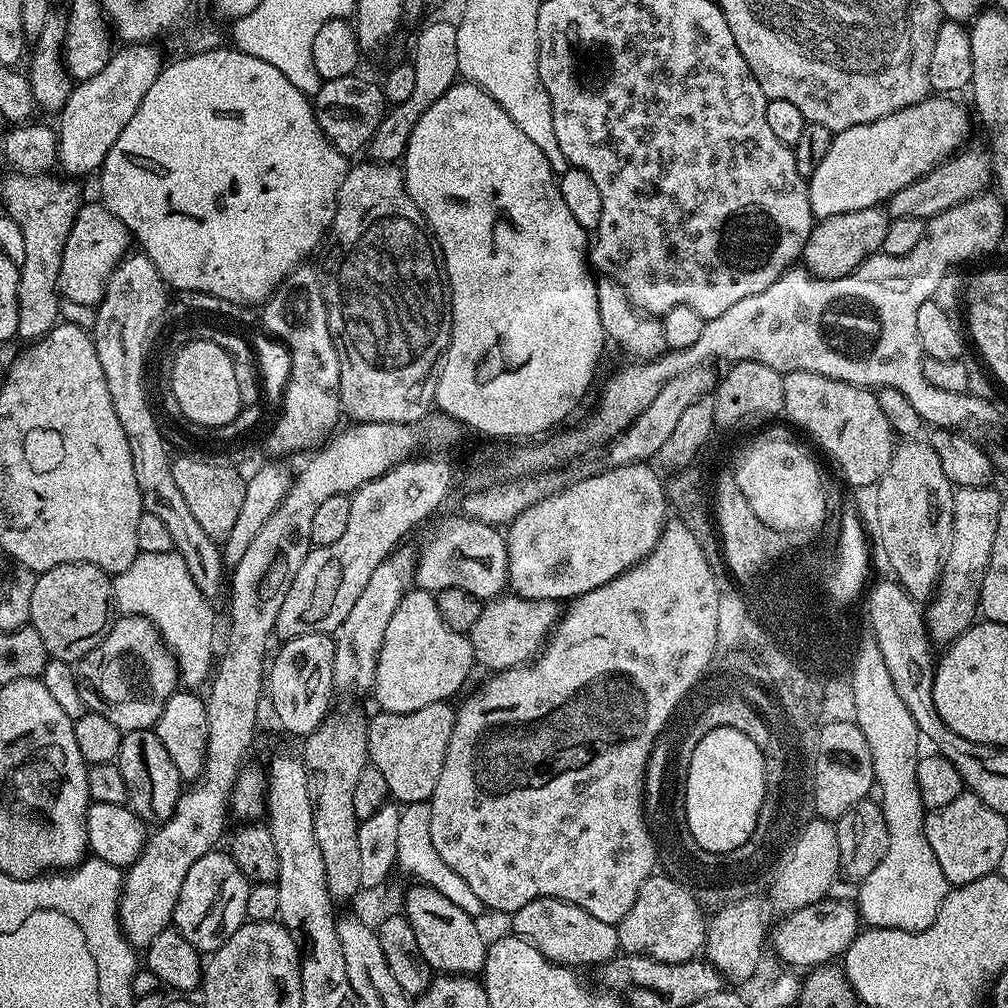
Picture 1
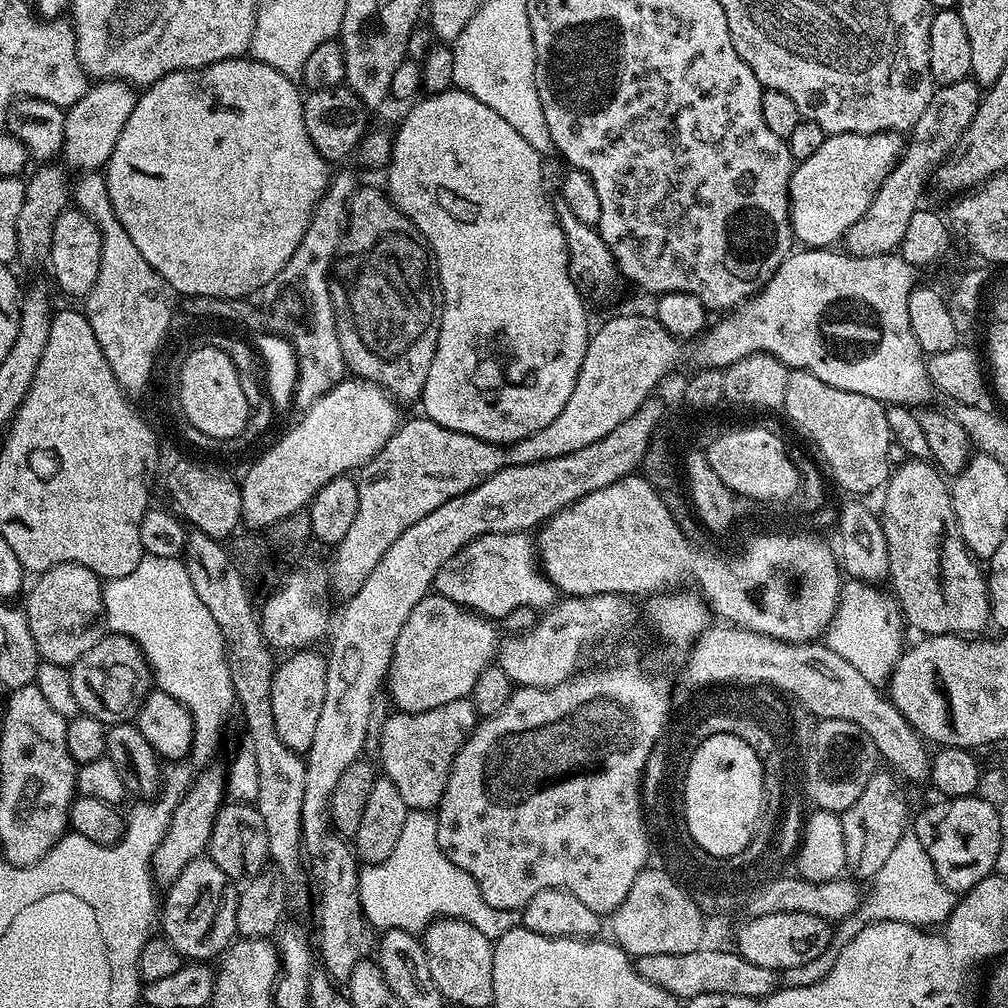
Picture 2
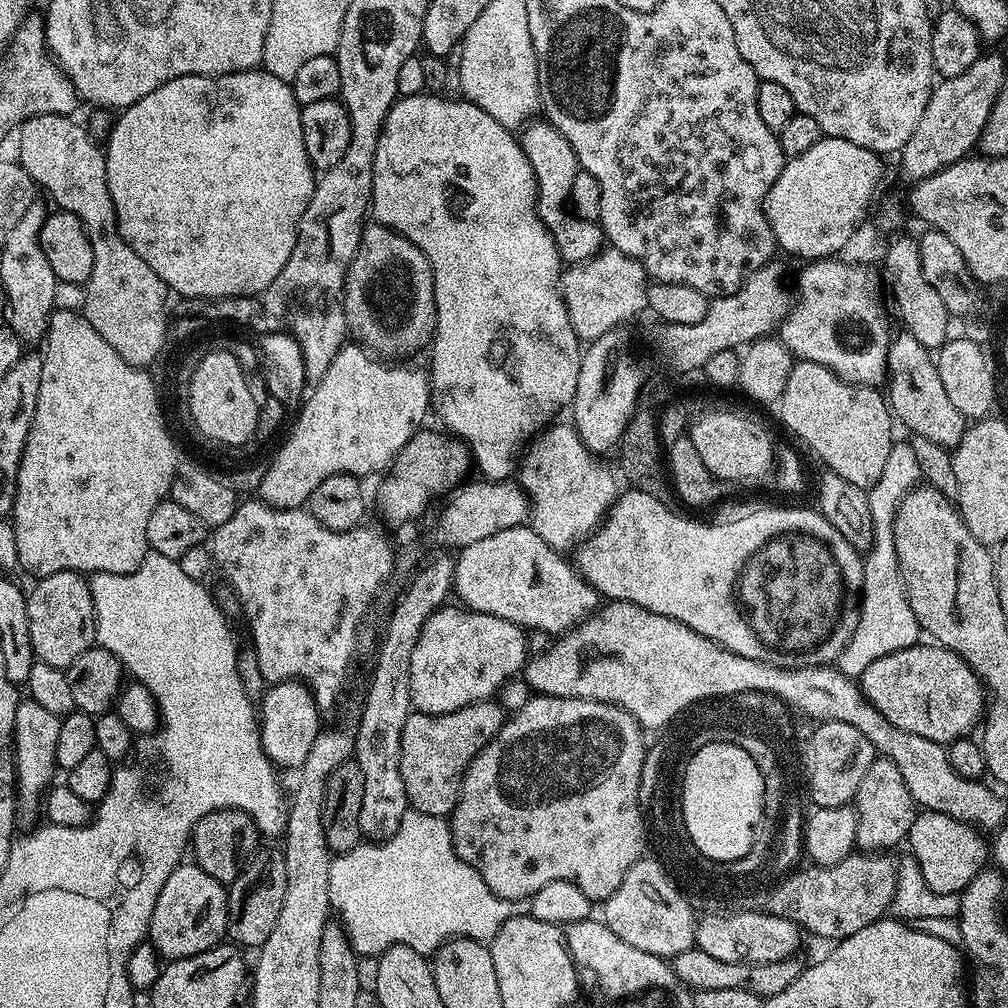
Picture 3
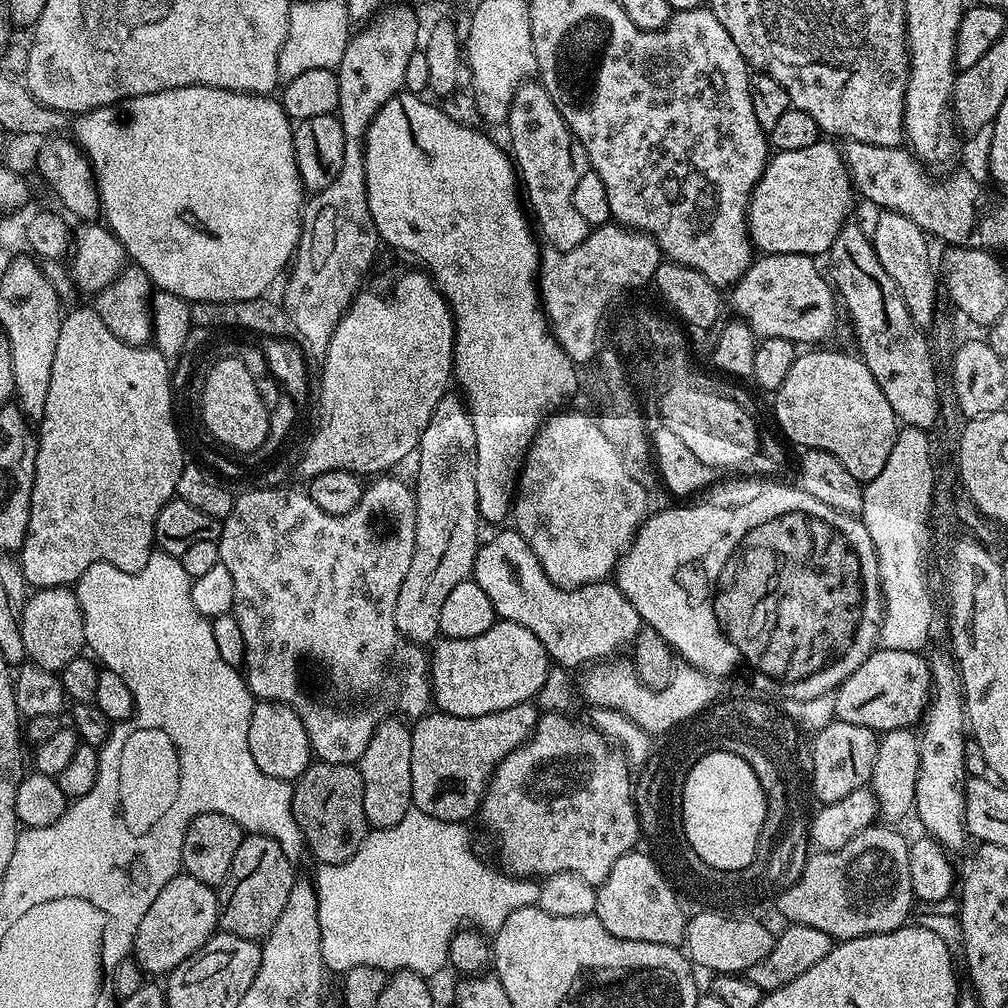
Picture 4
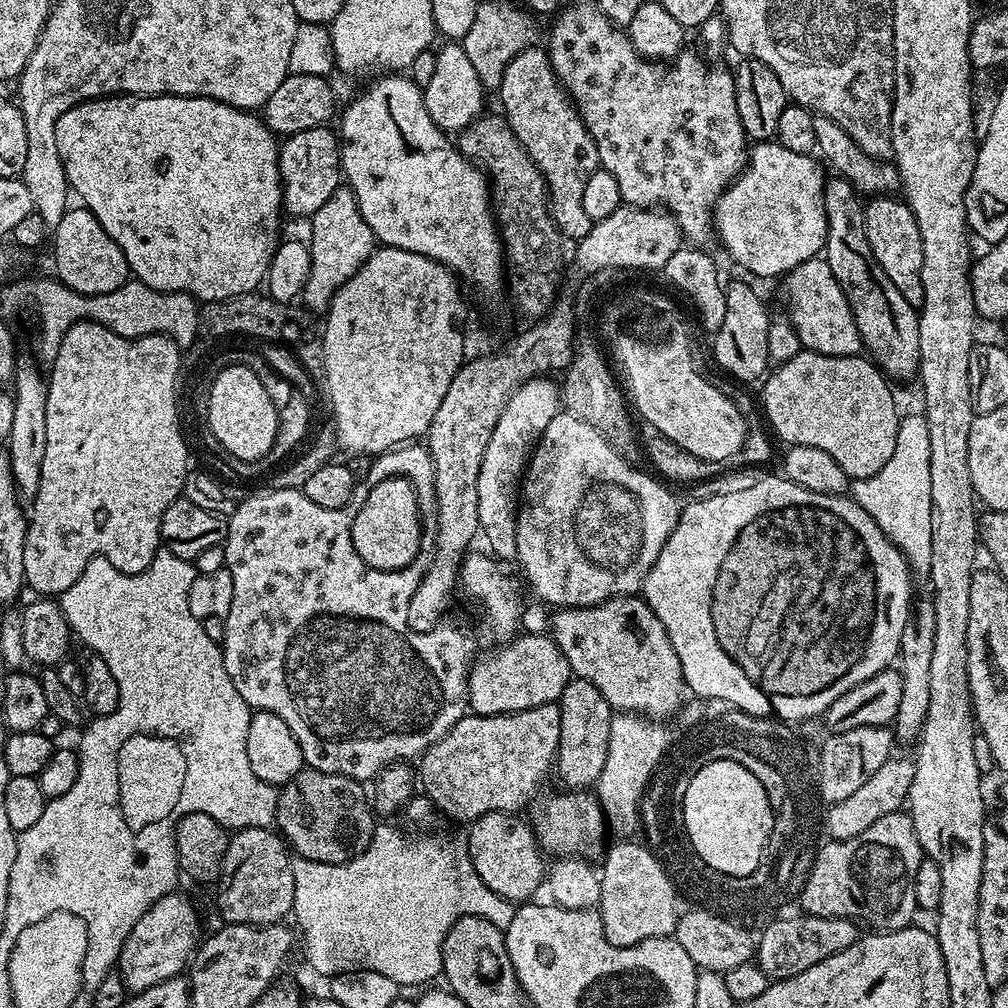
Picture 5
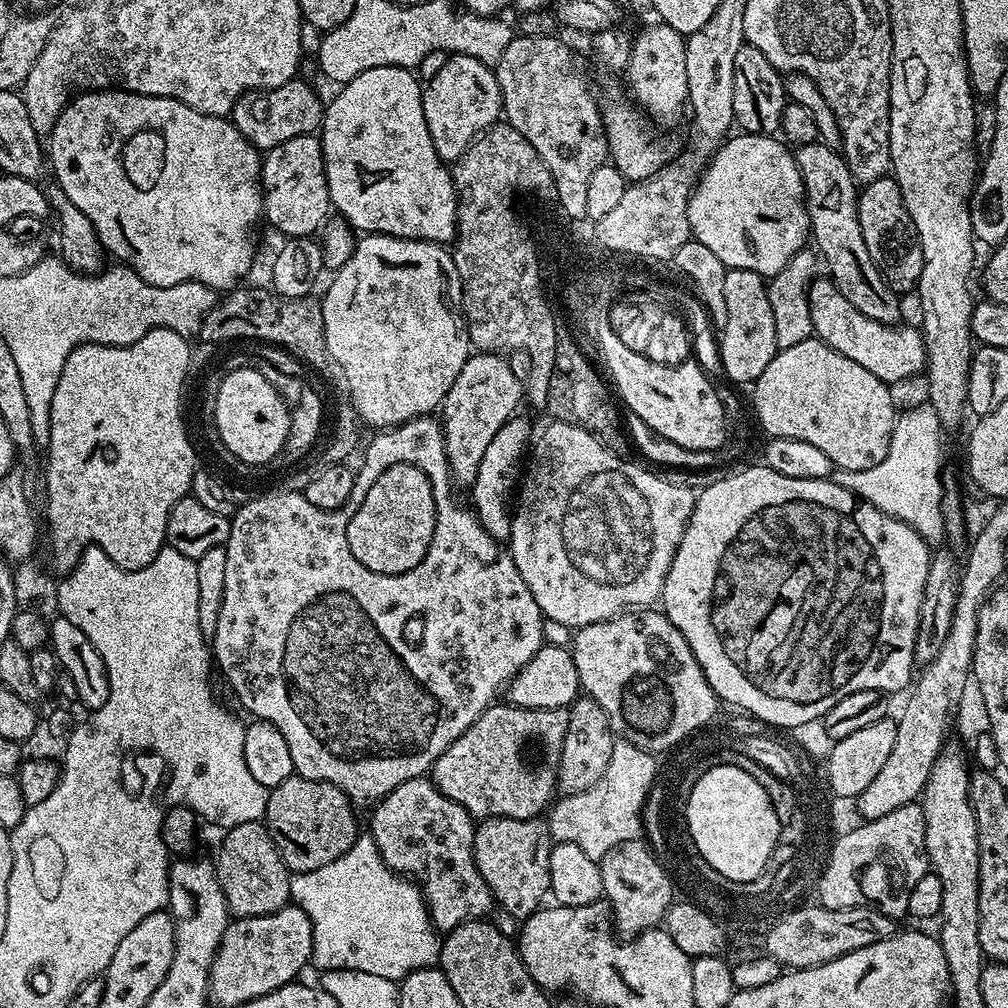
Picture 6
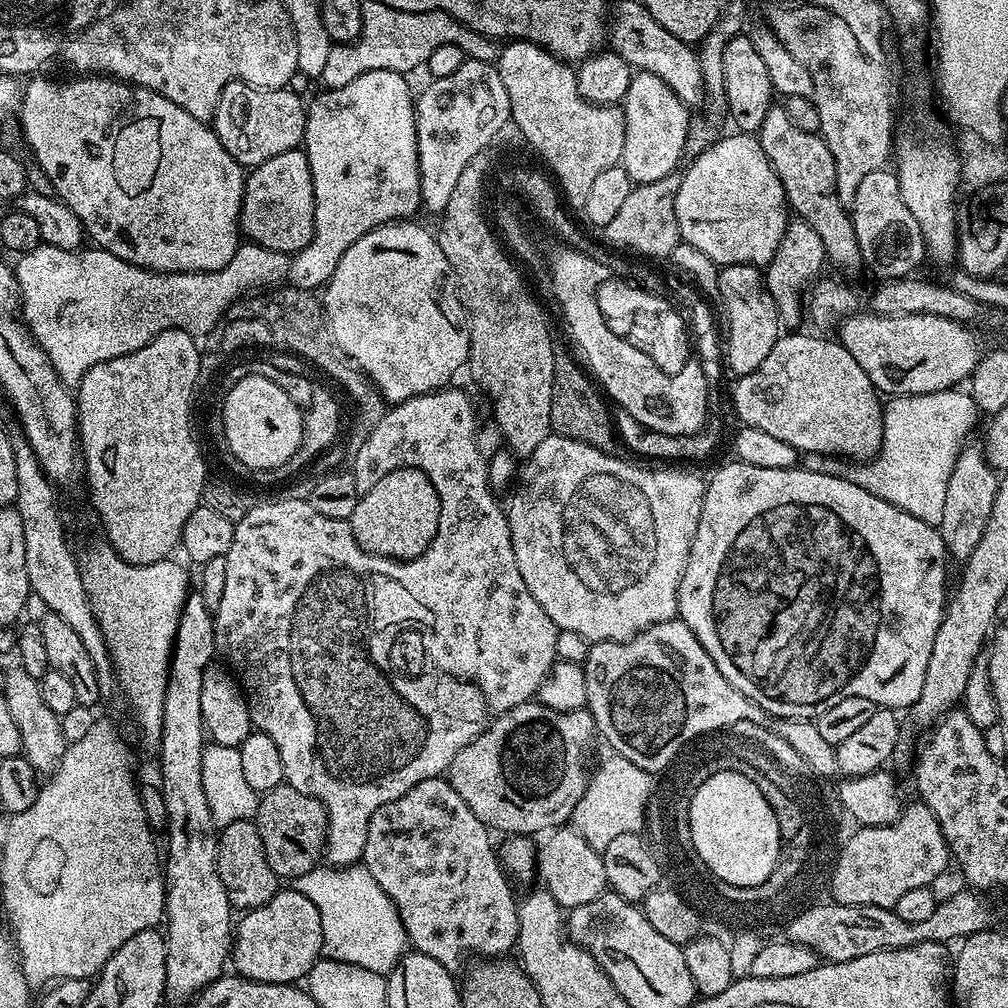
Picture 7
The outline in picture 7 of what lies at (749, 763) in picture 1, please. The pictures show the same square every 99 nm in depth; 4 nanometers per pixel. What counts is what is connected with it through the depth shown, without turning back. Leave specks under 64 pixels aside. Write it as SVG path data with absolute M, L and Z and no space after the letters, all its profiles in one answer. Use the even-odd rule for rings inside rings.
M742 772L714 773L698 786L690 802L690 830L692 831L692 849L698 860L723 881L740 887L758 887L766 883L775 870L780 858L782 841L778 821L774 810L767 804L757 781L751 775Z

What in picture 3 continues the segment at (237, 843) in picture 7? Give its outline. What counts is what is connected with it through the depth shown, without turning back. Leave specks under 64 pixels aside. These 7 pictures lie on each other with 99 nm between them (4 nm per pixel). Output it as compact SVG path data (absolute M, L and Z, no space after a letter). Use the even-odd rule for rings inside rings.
M281 851L255 853L228 891L229 939L242 948L259 948L270 936L286 894L286 864Z

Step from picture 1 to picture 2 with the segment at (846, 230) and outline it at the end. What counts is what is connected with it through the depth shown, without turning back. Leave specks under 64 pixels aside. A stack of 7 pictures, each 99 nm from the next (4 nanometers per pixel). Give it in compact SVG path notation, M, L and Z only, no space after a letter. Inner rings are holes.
M969 78L962 82L945 84L937 87L930 98L930 106L922 110L922 118L907 133L900 161L882 182L880 189L874 194L866 214L850 226L850 230L842 241L847 255L850 256L887 256L899 249L902 238L906 236L906 225L910 218L921 207L920 195L924 192L924 183L929 183L936 167L948 157L950 150L966 134L966 126L974 122L974 114L980 105L981 85Z

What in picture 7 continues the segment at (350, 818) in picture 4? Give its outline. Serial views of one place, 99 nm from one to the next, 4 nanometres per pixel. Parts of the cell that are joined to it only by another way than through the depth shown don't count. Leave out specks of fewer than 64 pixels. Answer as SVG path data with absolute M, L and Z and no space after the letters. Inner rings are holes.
M287 782L279 784L260 796L254 821L266 862L277 877L295 878L321 863L324 843L328 840L328 815L318 798L310 798L310 794L302 794L302 790L294 790L294 786Z

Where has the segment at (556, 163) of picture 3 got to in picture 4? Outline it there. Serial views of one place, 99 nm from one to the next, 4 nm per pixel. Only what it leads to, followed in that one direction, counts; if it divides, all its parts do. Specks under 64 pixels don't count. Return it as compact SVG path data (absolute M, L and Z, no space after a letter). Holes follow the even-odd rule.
M525 82L520 85L520 89L514 94L514 102L510 106L510 114L506 121L507 128L508 140L512 143L510 156L514 161L518 180L522 185L522 192L526 197L526 204L530 212L530 207L532 207L531 215L534 217L534 224L539 235L542 240L542 235L544 235L545 242L550 247L556 248L557 253L574 250L574 246L581 244L590 231L586 218L580 217L578 210L574 210L574 186L578 186L578 178L582 178L582 174L590 171L586 150L568 129L562 114L558 114L558 106L554 106L550 94L546 94L544 85L539 82Z

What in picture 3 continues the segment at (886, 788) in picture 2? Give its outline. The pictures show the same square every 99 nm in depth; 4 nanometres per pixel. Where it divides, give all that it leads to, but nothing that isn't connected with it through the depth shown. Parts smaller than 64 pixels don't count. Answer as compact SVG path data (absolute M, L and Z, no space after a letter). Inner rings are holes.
M877 758L873 760L870 770L862 777L862 786L854 801L858 830L856 831L856 848L864 854L880 854L892 850L895 844L903 845L908 838L908 831L918 815L918 805L912 801L910 790L906 790L906 781L894 762Z

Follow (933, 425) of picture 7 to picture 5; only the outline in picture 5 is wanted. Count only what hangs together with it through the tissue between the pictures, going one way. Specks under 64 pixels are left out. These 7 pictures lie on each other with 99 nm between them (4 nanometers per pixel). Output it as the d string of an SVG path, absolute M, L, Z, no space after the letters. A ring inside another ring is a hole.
M905 415L901 419L890 462L886 462L886 466L882 466L882 470L870 478L852 480L850 496L896 543L900 553L908 559L911 575L927 578L930 574L930 546L934 542L934 534L930 522L930 429L926 427L923 415Z

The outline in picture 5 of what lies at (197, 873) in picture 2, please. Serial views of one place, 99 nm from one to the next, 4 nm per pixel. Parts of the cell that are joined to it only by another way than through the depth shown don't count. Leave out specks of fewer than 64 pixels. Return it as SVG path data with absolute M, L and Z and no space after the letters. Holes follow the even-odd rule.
M173 890L158 898L158 902L154 902L154 906L150 906L150 910L146 910L138 922L134 922L134 930L130 930L126 942L120 948L118 971L129 993L141 992L150 986L158 986L158 982L166 982L181 975L193 959L201 939L200 920L196 917L195 906L178 893Z

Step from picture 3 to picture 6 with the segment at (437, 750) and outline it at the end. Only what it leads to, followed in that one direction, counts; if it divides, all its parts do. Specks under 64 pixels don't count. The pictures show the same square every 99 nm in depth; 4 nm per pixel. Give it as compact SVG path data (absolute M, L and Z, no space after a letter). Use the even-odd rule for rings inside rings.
M493 703L432 763L432 783L473 818L534 819L547 813L558 792L556 773L568 732L568 711Z

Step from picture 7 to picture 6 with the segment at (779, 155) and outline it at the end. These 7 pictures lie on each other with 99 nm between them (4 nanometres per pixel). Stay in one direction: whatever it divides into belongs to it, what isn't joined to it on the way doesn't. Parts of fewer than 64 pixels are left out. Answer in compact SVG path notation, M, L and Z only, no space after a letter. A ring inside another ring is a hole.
M819 142L799 145L794 155L804 183L804 205L808 207L810 236L823 267L825 264L832 271L832 283L838 286L846 302L850 302L854 310L862 310L866 318L896 324L900 316L901 297L882 278L870 258L870 250L866 250L866 242L862 242L856 201L858 185L850 174L848 163L837 149Z

